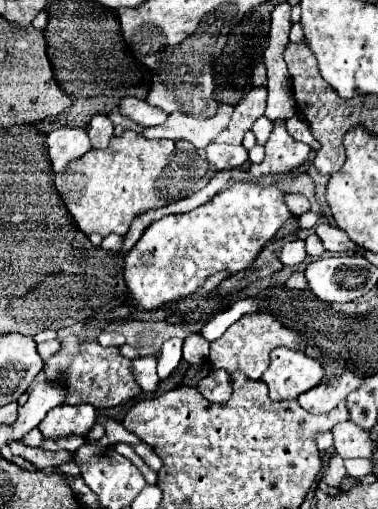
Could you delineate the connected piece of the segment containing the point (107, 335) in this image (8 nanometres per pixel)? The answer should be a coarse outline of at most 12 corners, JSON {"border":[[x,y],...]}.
{"border":[[104,330],[98,336],[102,346],[122,346],[126,338],[118,332]]}

